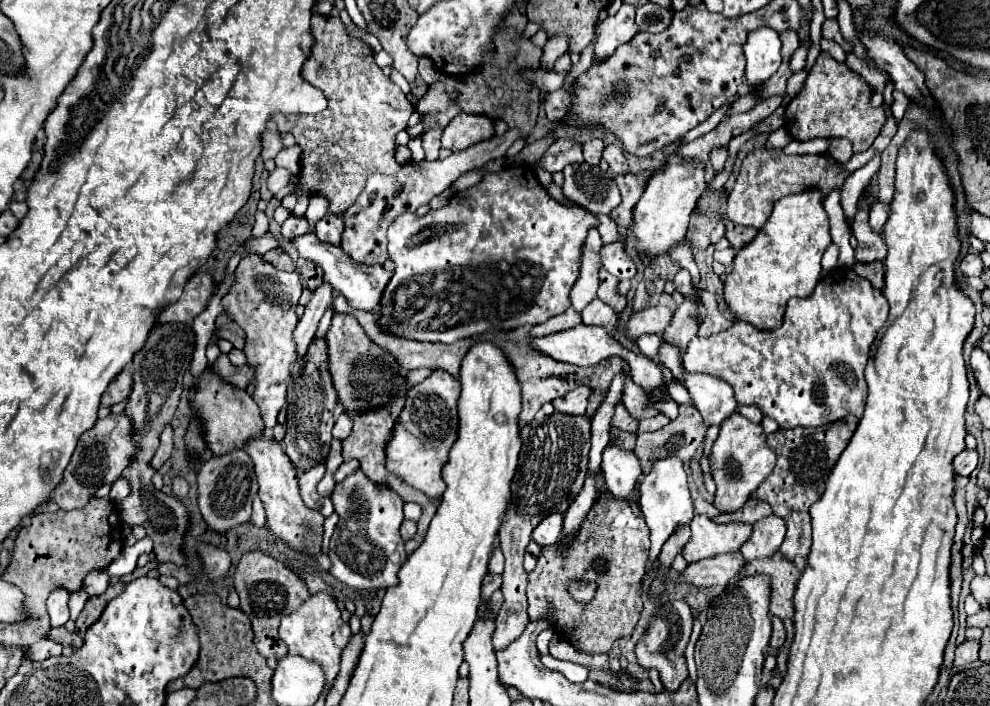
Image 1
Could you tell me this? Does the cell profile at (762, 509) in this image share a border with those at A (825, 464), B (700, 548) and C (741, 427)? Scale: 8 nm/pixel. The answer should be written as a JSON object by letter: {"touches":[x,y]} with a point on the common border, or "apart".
{"A":{"touches":[764,500]},"B":{"touches":[730,521]},"C":{"touches":[737,509]}}

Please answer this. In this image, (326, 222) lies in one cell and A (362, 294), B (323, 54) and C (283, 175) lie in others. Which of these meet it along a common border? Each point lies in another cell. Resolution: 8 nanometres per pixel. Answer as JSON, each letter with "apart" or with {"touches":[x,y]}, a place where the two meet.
{"A":{"touches":[324,241]},"B":{"touches":[334,213]},"C":"apart"}

